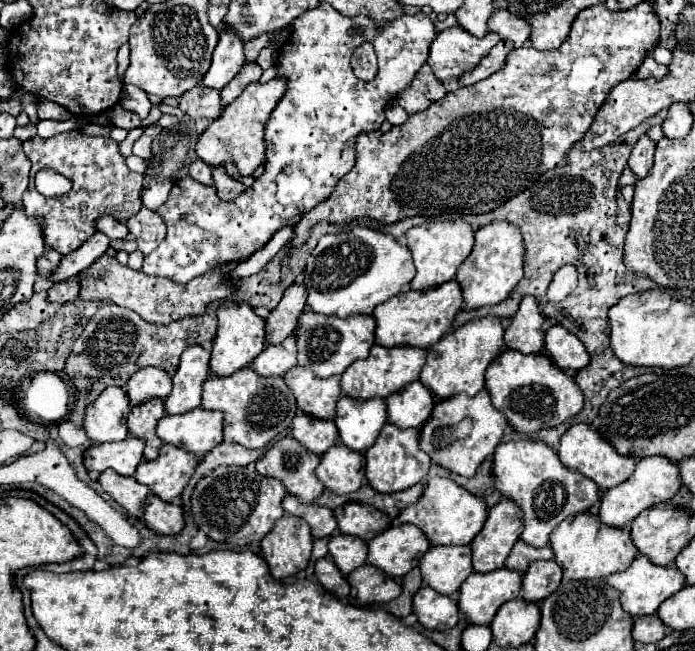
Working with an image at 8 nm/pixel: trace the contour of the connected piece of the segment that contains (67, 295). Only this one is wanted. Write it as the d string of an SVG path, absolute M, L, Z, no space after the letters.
M76 278L68 280L68 282L60 282L60 284L54 284L46 294L50 302L58 302L58 304L64 304L64 302L72 302L76 296L78 296L78 290L80 290L80 284L76 282Z

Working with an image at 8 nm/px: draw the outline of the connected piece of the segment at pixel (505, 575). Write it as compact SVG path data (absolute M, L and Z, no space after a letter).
M502 568L488 574L474 572L468 580L464 580L458 604L460 614L470 624L490 624L496 610L520 596L522 590L522 572Z

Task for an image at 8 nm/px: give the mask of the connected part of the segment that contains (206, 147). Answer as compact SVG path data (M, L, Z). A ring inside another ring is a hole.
M276 76L266 84L250 82L242 94L222 112L220 118L216 118L200 136L196 144L196 154L210 166L224 166L226 162L234 162L242 176L250 176L260 164L264 164L264 126L270 118L270 112L278 104L278 100L284 96L288 84L284 76Z

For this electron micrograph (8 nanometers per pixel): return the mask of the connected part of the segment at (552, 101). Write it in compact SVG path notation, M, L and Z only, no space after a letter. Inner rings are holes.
M602 2L576 16L570 36L554 52L538 52L532 46L516 48L502 70L478 84L448 92L428 110L412 114L404 126L394 126L386 134L360 134L354 168L338 182L328 200L302 216L294 228L296 236L292 244L300 246L308 238L310 228L322 220L340 226L354 218L370 216L382 224L392 224L410 216L482 214L502 206L532 186L546 170L566 164L568 150L586 134L610 90L638 70L648 52L658 44L658 36L660 24L658 16L654 16L652 2L620 12L610 12Z

